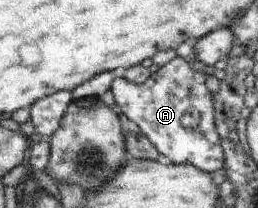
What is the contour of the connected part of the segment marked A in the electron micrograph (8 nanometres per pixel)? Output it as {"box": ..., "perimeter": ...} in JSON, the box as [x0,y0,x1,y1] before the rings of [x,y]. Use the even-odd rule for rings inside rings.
{"box":[111,57,225,173],"perimeter":[[[176,57],[154,73],[145,84],[134,83],[119,75],[111,84],[111,90],[115,94],[118,110],[140,127],[143,134],[152,140],[162,155],[170,158],[175,164],[193,165],[212,173],[225,166],[225,154],[222,154],[223,142],[216,128],[216,106],[212,102],[212,94],[206,82],[208,75],[194,70],[188,60]]]}

